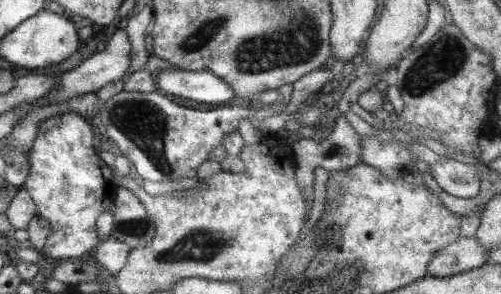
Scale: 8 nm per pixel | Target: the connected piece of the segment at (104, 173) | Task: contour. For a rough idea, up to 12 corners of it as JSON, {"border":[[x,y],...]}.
{"border":[[75,112],[43,120],[21,184],[47,220],[40,251],[78,258],[114,199]]}

